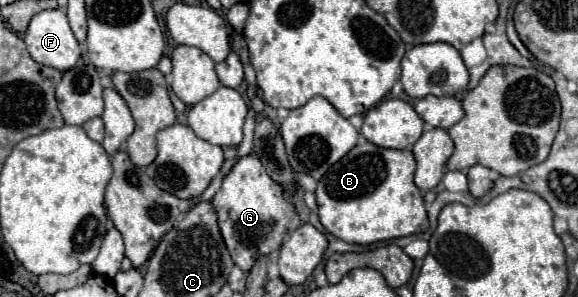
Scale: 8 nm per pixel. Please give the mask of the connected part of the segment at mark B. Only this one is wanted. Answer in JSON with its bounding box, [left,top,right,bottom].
[316,141,428,245]

